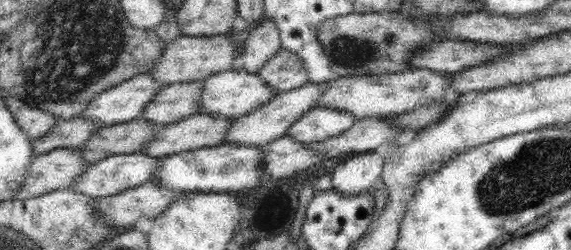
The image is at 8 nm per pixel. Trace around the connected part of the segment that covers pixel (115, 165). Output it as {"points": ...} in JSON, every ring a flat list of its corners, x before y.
{"points":[[142,151,109,156,109,158,100,160,97,164,89,165,84,174,77,179,73,190,93,198,119,196,119,194,125,193,125,190,145,184,147,181,153,181,158,169,156,166,160,163,161,159,163,157,147,156]]}

